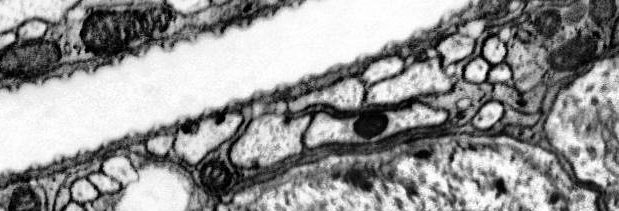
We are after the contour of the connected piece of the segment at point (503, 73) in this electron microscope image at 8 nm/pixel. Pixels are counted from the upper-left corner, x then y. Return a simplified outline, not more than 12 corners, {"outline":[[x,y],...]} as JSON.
{"outline":[[506,62],[492,66],[488,82],[510,82],[512,70]]}

